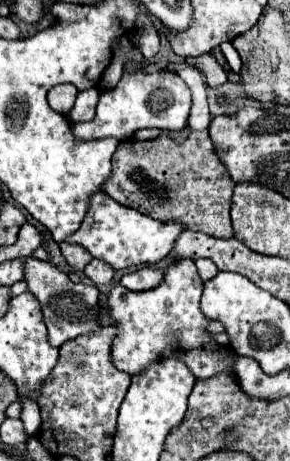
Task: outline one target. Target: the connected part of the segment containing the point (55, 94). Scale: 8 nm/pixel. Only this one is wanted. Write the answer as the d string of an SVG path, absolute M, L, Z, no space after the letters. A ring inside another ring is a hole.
M56 85L48 91L48 103L54 111L66 115L74 105L76 95L78 95L78 89L74 85Z

